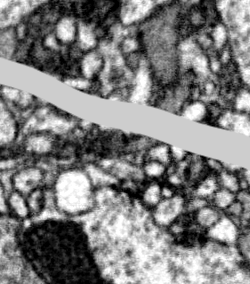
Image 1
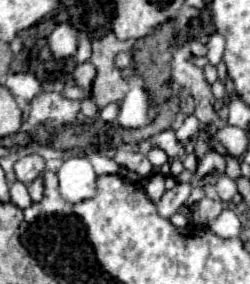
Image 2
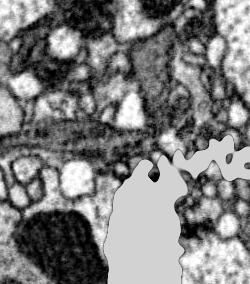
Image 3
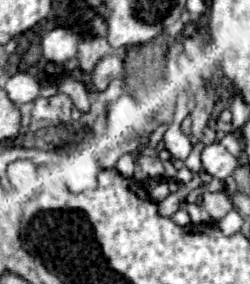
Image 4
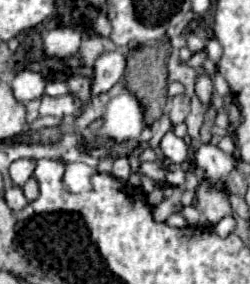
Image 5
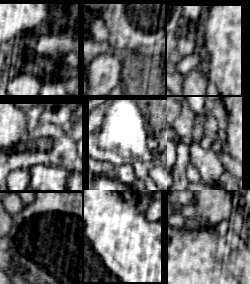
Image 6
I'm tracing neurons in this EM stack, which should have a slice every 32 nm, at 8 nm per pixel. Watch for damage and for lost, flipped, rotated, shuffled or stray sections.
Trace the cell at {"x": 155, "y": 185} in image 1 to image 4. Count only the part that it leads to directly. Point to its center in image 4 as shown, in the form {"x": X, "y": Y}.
{"x": 159, "y": 192}

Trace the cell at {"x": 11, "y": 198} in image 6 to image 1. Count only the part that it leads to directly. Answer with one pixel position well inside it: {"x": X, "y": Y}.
{"x": 19, "y": 204}

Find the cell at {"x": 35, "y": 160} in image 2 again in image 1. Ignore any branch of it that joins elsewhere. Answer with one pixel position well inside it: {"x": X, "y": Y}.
{"x": 30, "y": 178}

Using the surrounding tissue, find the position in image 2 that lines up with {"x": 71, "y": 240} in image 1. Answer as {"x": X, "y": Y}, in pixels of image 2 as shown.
{"x": 73, "y": 233}

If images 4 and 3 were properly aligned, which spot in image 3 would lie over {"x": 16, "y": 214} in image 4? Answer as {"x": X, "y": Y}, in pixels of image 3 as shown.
{"x": 13, "y": 219}

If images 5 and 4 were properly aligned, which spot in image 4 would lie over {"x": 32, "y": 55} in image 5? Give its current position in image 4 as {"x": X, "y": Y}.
{"x": 28, "y": 58}

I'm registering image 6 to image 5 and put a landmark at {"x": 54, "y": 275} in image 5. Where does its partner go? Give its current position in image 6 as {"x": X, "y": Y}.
{"x": 52, "y": 278}

